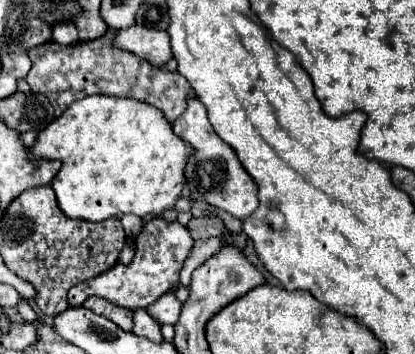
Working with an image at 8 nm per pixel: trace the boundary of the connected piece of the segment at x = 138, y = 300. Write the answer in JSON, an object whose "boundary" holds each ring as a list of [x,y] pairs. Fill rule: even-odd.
{"boundary":[[[155,218],[145,224],[143,232],[135,240],[137,252],[135,258],[127,266],[117,263],[111,270],[99,274],[99,276],[85,281],[85,284],[77,284],[69,290],[69,302],[71,304],[83,304],[89,296],[105,298],[117,306],[123,306],[131,312],[137,308],[147,308],[153,304],[159,296],[173,290],[179,280],[179,270],[183,268],[185,258],[193,250],[193,238],[189,230],[179,222],[165,222],[161,218]]]}

